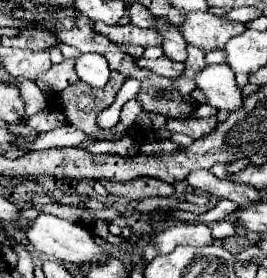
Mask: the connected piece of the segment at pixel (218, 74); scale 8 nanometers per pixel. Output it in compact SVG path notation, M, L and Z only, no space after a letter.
M205 65L195 73L195 85L207 103L219 111L237 111L243 103L241 89L227 65Z

